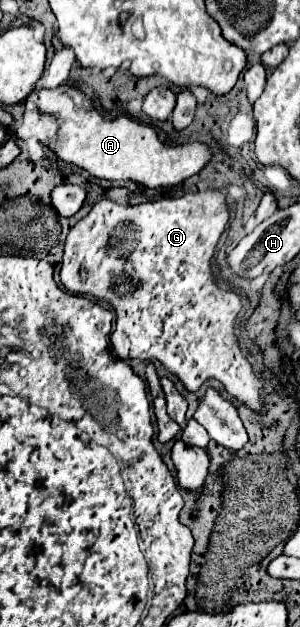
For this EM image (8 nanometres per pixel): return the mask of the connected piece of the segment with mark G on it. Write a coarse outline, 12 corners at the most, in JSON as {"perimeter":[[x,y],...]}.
{"perimeter":[[219,190],[101,200],[59,276],[113,308],[121,360],[259,412],[243,308],[209,260]]}

